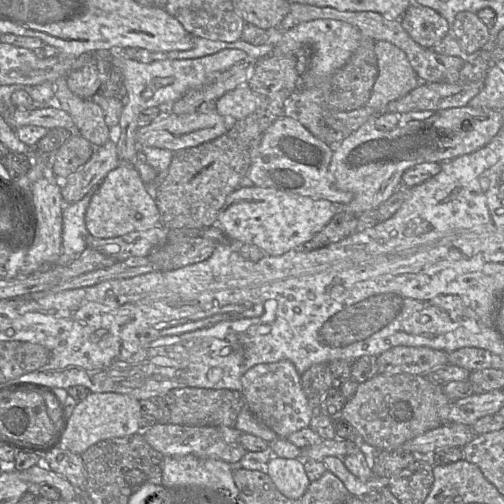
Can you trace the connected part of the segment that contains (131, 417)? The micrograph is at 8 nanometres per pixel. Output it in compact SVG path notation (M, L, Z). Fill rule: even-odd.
M90 392L78 401L60 441L60 448L81 455L91 445L109 438L124 437L141 432L139 424L139 400L121 393Z

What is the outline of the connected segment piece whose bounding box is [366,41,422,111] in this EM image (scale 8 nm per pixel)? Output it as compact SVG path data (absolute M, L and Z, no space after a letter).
M387 41L375 42L378 74L366 107L382 111L392 101L402 98L420 83L405 52Z

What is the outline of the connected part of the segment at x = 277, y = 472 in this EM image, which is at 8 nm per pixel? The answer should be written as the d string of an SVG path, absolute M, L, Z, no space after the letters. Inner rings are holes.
M272 456L267 464L267 474L276 488L289 499L300 498L310 481L301 458L285 459Z

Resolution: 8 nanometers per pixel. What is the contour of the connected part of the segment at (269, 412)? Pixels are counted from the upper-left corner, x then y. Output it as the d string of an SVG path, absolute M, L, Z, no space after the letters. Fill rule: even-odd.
M289 360L262 363L251 367L241 377L240 392L244 398L245 405L249 410L260 422L274 431L278 438L286 438L293 432L309 427L311 418L316 413L316 410L309 404L301 387L299 373L293 363Z

